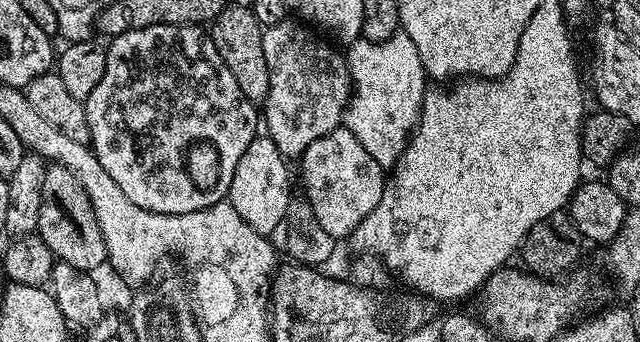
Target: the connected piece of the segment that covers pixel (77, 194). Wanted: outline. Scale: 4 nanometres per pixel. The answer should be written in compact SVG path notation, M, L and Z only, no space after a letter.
M55 163L49 164L44 170L36 233L44 240L46 247L50 247L53 258L70 263L70 267L96 271L100 264L103 266L107 262L106 243L102 239L92 201L75 175Z

